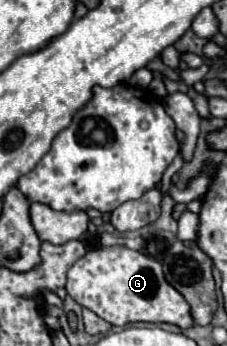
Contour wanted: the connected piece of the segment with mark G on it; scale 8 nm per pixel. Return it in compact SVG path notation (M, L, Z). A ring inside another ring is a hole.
M99 247L87 251L67 273L67 293L83 307L97 313L111 325L137 321L171 323L181 329L195 325L185 297L167 283L161 263L127 247Z

